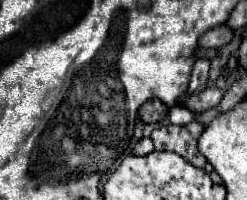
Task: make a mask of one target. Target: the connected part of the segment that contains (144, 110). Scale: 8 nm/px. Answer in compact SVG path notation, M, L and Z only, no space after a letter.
M151 99L139 109L139 115L141 115L143 123L159 123L159 121L167 119L167 113L169 113L167 105L159 99Z

